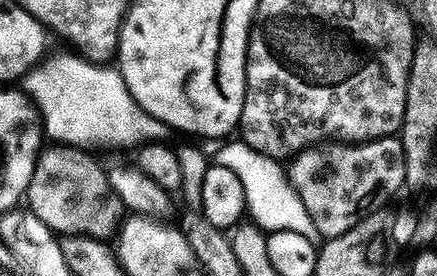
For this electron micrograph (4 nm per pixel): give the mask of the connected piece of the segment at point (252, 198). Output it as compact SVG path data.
M231 140L224 142L229 144L224 144L217 150L214 160L215 163L226 166L226 170L234 170L234 174L238 174L238 179L242 181L242 190L246 194L246 212L251 223L268 232L277 232L283 228L297 230L298 222L304 216L304 207L289 184L287 175L282 171L281 161L271 160L266 154L254 150L251 143L244 141L243 144L240 140Z

